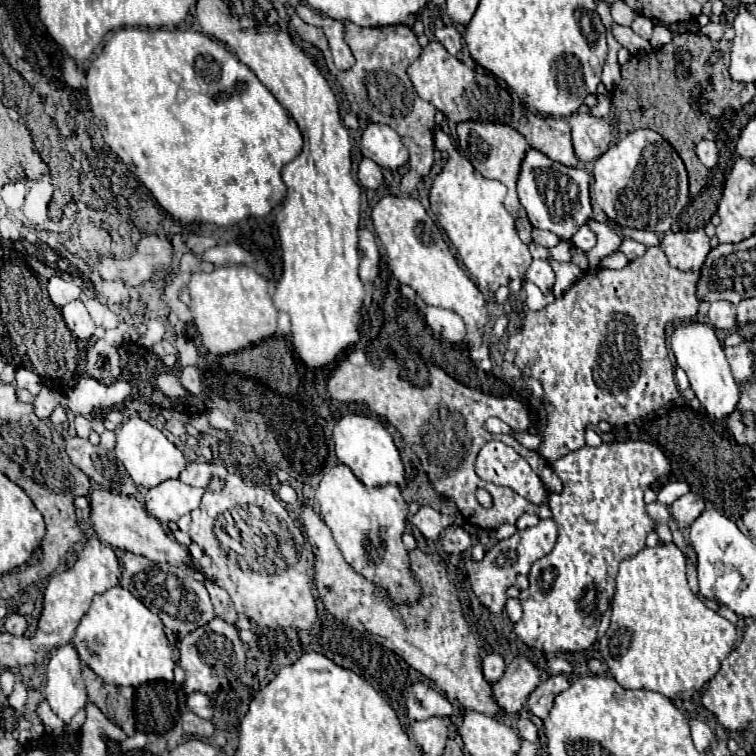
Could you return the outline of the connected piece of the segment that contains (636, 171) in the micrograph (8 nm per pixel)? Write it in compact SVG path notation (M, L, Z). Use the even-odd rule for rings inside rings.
M652 129L628 133L596 159L592 197L606 217L618 225L632 229L648 229L654 233L670 231L676 217L688 205L688 173L672 149L672 145Z

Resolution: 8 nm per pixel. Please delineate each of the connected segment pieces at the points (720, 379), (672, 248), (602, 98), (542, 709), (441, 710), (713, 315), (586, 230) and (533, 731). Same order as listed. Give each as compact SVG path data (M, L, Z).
M678 323L672 335L672 349L676 355L676 363L686 371L690 387L694 389L702 409L706 409L710 417L724 421L736 409L740 399L740 389L730 373L724 349L716 339L714 331L706 323Z
M704 229L676 231L676 233L666 233L660 241L660 247L666 253L672 267L688 271L702 267L706 255L712 249L708 241L710 239L704 233Z
M596 95L598 97L598 103L590 109L590 113L594 115L594 117L606 117L608 113L610 113L610 103L612 103L612 99L610 99L610 95Z
M550 675L548 679L544 679L528 697L528 707L530 711L540 717L546 719L550 713L550 707L554 703L554 697L562 691L566 691L570 687L568 679L564 675Z
M416 683L410 687L406 707L408 707L410 719L416 719L416 721L430 719L430 717L452 717L452 715L460 717L462 715L462 711L454 707L446 697L442 697L432 687L422 683Z
M728 301L712 303L710 311L708 311L708 321L716 329L724 329L724 331L734 329L736 327L736 305L732 305Z
M584 225L584 227L580 227L580 231L574 235L574 243L576 243L580 249L592 249L592 247L596 245L596 235L594 235L594 231L592 231L588 225Z
M520 719L518 721L518 731L520 731L522 739L526 739L530 743L538 743L538 729L530 719Z

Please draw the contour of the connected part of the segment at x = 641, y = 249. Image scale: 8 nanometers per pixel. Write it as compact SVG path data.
M626 237L626 239L622 241L620 251L622 251L630 261L632 261L632 259L638 259L638 257L642 257L642 255L646 253L646 245L642 245L642 243L638 243L638 241Z

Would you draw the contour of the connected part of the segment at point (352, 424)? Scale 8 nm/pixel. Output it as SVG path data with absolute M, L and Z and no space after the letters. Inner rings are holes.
M346 415L334 425L334 443L336 443L336 457L340 463L348 465L352 473L366 485L366 487L382 487L382 485L406 485L406 471L400 457L398 447L394 445L392 435L380 423L380 419L364 417L364 415Z

